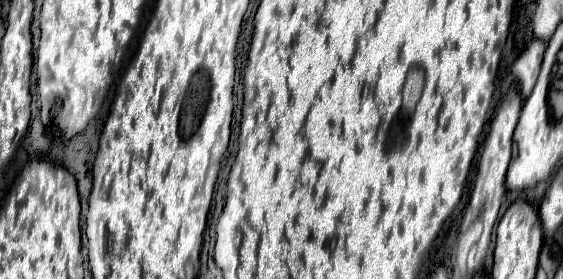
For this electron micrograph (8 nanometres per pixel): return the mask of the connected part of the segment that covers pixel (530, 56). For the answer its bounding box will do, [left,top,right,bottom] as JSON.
[512,39,546,97]

